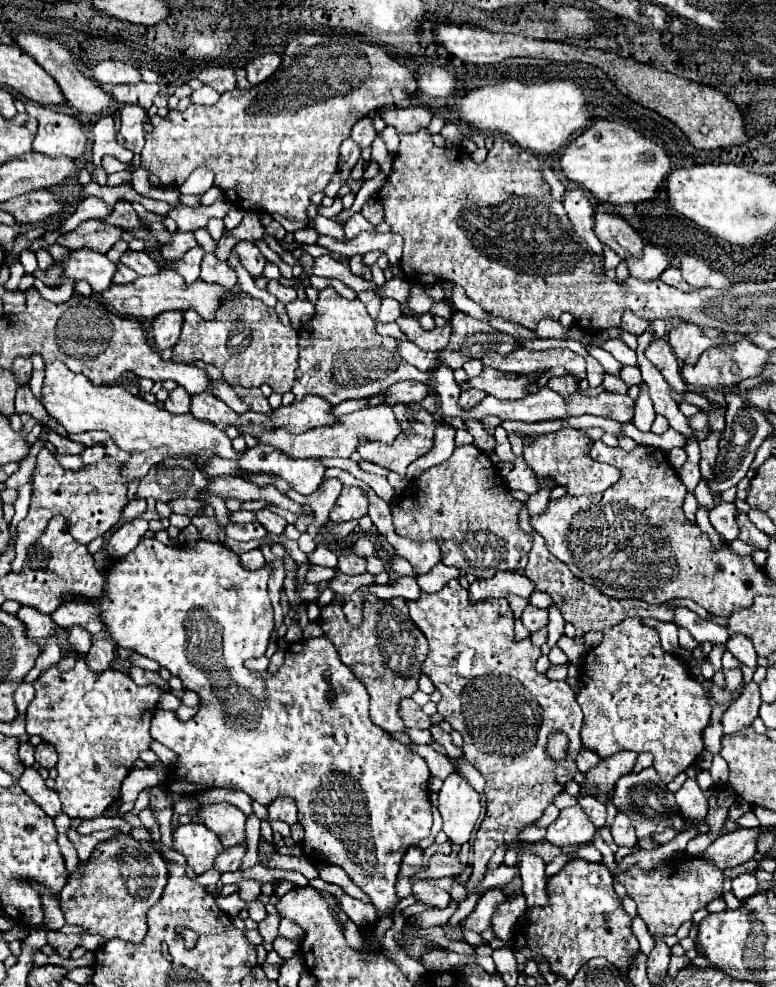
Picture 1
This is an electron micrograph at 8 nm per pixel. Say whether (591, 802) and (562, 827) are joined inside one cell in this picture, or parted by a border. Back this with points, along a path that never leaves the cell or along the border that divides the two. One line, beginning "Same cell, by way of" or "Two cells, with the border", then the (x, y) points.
Two cells, with the border (578, 804), (580, 807), (582, 807), (584, 813), (586, 813), (587, 818), (590, 818), (590, 821), (597, 827), (597, 830)

